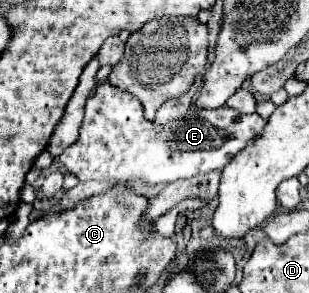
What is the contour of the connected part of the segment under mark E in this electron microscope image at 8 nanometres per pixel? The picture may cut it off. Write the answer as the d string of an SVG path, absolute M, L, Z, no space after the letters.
M109 81L99 83L93 91L93 95L87 99L85 105L85 121L79 133L79 139L67 147L61 155L63 165L67 171L75 173L79 181L145 181L149 185L157 183L173 183L177 179L187 179L197 173L207 173L213 169L223 169L241 149L245 149L253 139L257 139L259 131L263 131L265 121L257 115L243 115L235 113L235 109L223 107L223 109L199 109L199 113L185 113L167 125L157 125L155 119L147 119L143 113L141 101L117 87L113 87Z

